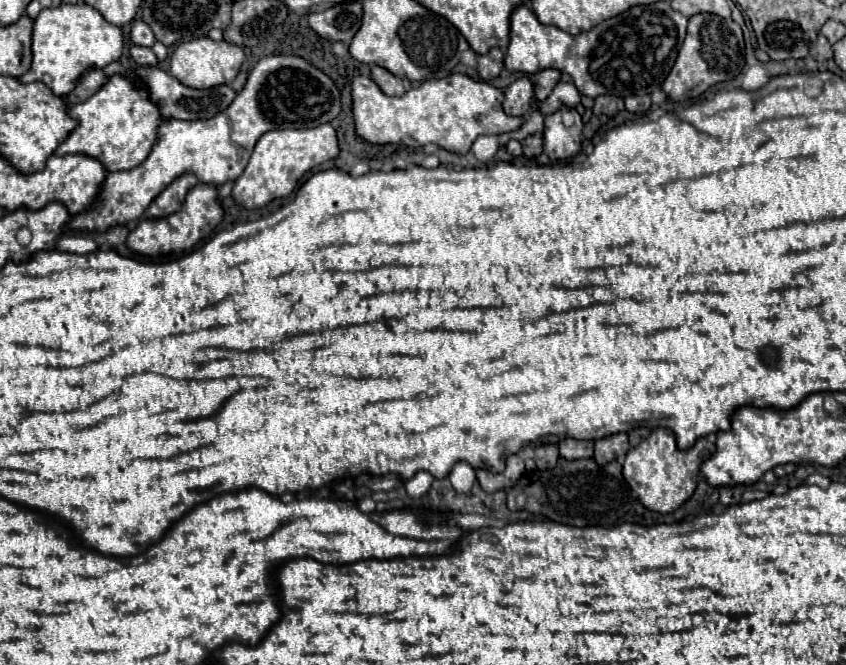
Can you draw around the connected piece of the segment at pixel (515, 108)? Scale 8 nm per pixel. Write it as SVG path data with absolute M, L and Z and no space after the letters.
M527 77L517 79L505 89L503 109L507 115L525 115L533 103L533 83Z

